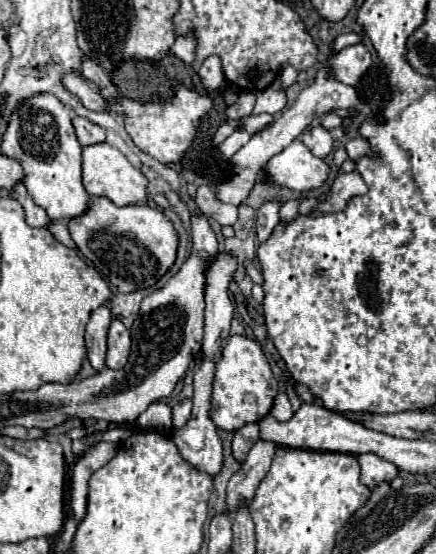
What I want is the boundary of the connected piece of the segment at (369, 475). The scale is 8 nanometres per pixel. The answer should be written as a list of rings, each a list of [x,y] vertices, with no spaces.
[[[358,455],[358,461],[362,467],[362,483],[370,489],[374,489],[380,481],[390,483],[394,477],[398,477],[398,467],[378,455]]]

